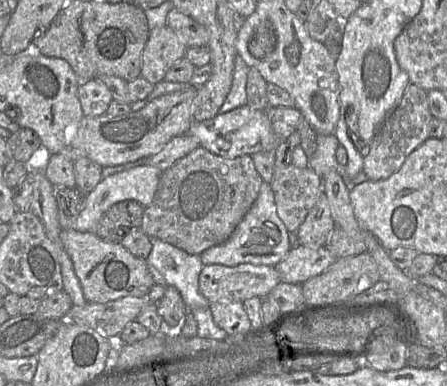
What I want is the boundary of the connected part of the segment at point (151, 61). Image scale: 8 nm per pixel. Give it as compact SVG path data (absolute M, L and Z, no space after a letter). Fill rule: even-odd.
M167 25L149 31L142 53L141 77L153 85L164 80L168 70L185 56L186 45Z

